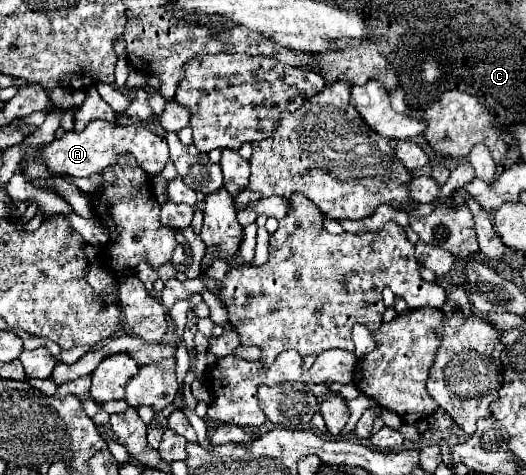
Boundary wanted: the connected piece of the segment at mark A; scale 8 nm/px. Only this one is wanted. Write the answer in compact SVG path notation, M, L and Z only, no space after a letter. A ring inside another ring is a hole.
M92 121L82 133L68 131L64 133L62 139L54 139L48 147L40 147L36 151L36 163L44 165L50 173L62 173L70 177L90 177L102 171L102 167L114 163L114 159L118 159L118 155L122 153L134 155L138 165L150 175L160 173L170 157L166 139L152 131L146 131L142 125L122 127L122 125L110 125L106 121Z

